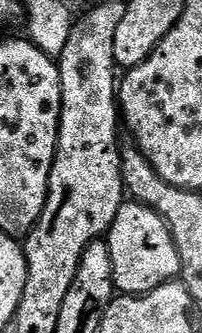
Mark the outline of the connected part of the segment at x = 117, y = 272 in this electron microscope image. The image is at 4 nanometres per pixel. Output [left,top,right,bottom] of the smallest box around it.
[104,200,182,295]

